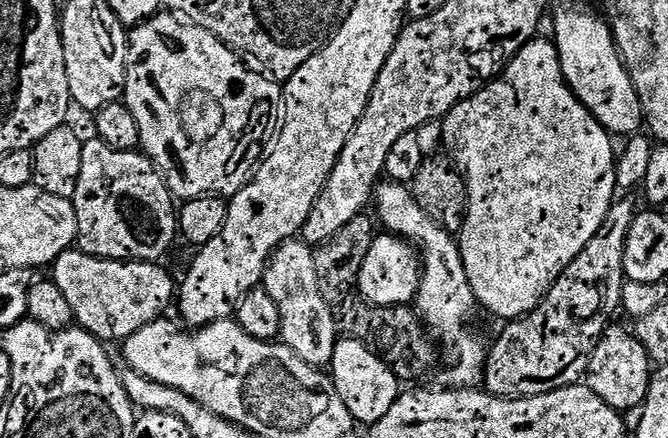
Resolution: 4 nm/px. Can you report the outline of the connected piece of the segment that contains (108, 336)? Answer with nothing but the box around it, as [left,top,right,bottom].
[54,250,176,344]

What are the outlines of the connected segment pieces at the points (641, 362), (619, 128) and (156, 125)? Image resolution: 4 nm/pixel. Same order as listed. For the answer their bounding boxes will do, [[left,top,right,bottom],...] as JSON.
[[587,326,652,414],[556,12,645,138],[123,14,284,201]]

